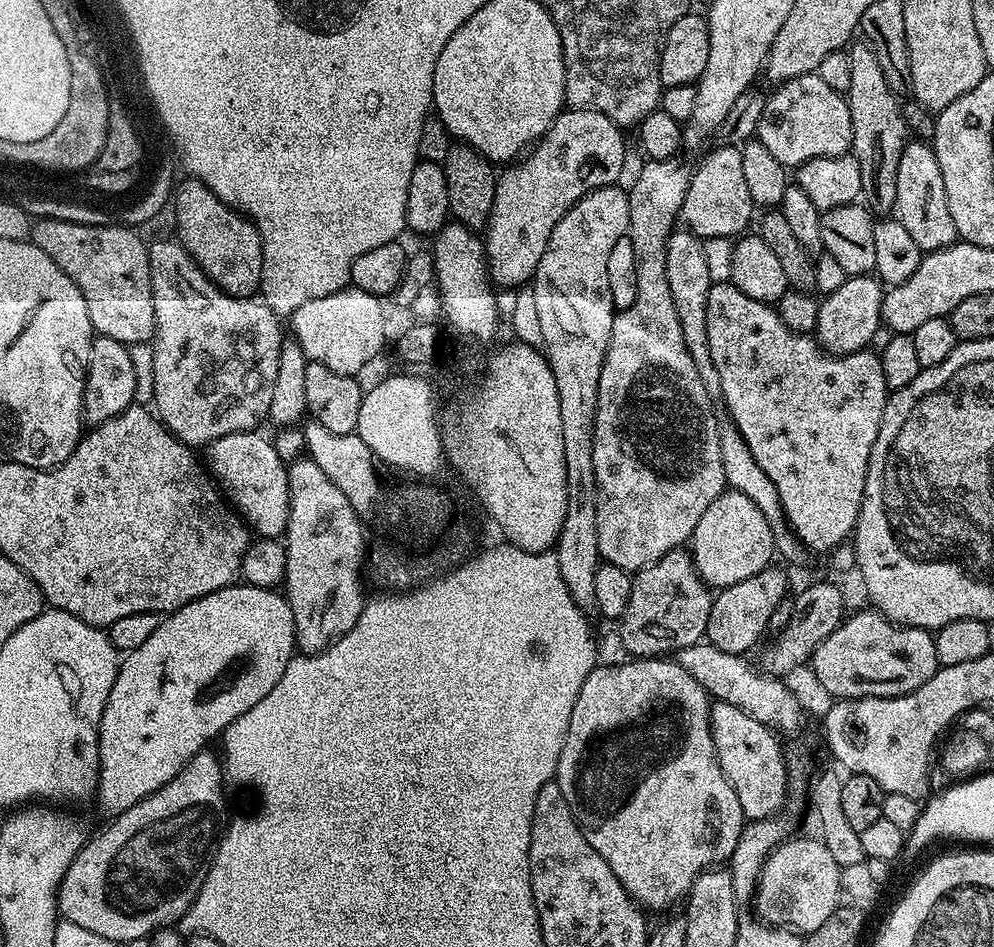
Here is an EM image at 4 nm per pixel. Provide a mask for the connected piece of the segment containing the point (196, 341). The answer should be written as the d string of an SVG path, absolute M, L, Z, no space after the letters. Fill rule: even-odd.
M179 239L156 240L148 244L148 257L150 258L150 290L154 294L154 318L156 319L156 335L150 343L154 354L154 412L161 424L176 436L182 443L189 446L207 446L226 434L251 432L259 429L260 423L268 420L270 398L274 394L274 382L278 378L278 354L280 344L286 338L285 333L280 333L281 317L270 310L263 299L252 296L228 296L203 272L194 262L194 258L180 244Z

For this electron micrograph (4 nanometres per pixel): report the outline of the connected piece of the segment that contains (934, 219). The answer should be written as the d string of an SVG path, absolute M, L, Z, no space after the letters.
M917 139L905 143L902 158L898 162L898 194L894 216L902 222L902 226L906 226L921 253L942 250L957 243L954 218L950 218L950 206L946 206L946 186L942 183L942 170L938 170L938 158L931 143Z

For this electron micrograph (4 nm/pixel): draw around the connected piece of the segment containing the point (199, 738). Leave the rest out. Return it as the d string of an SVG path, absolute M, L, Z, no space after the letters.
M237 582L167 613L158 630L120 661L110 698L106 698L106 710L102 710L100 782L95 803L100 803L109 817L118 816L166 786L194 754L205 751L215 736L217 739L250 706L262 702L278 686L278 678L282 678L296 651L296 627L288 597L270 588Z

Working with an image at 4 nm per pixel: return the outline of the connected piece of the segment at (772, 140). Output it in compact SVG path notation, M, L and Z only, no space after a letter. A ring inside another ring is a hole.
M814 74L811 76L799 76L793 80L783 81L780 88L773 96L769 95L764 102L762 118L756 127L756 136L782 162L785 168L795 170L801 164L810 162L814 158L830 158L831 156L843 156L852 146L852 127L850 126L850 110L843 92L830 90L822 78Z

